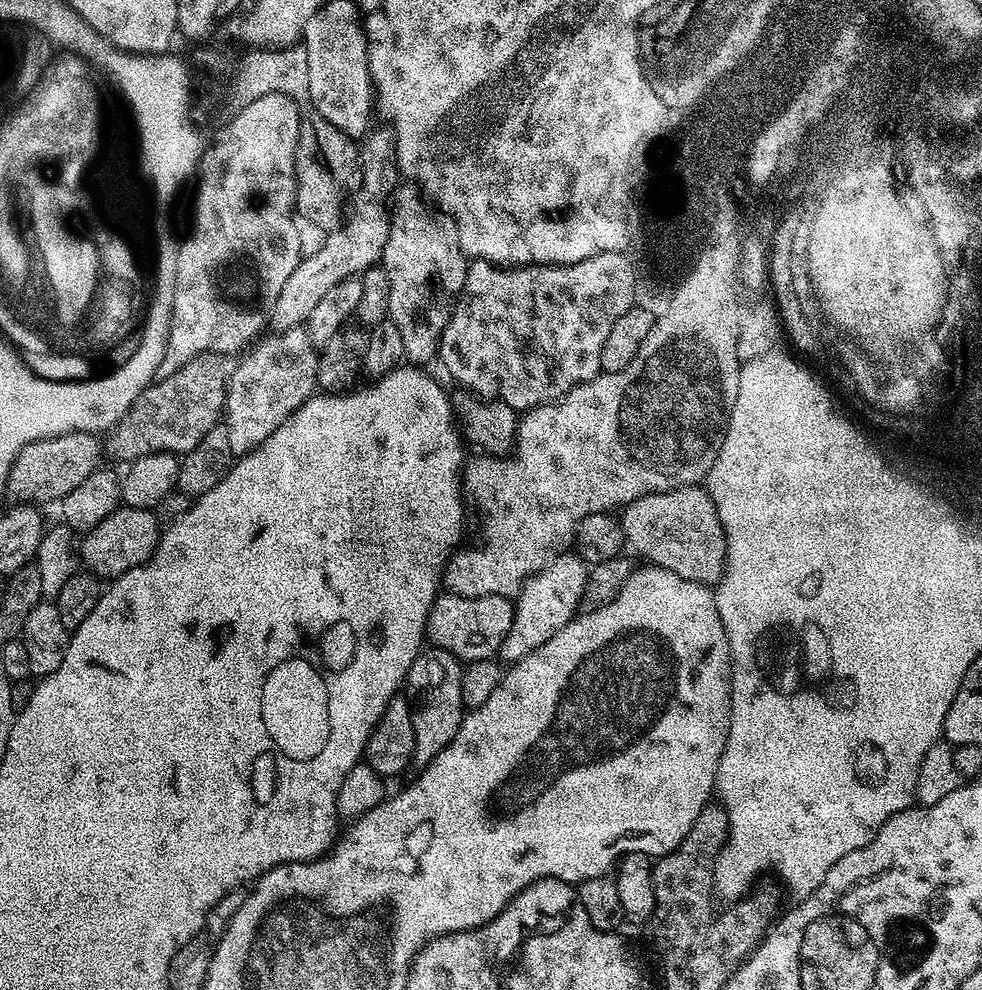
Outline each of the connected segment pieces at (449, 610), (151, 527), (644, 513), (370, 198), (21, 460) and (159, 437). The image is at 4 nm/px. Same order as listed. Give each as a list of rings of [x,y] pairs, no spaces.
[[[437,595],[428,615],[427,643],[454,654],[461,662],[493,659],[510,634],[513,611],[513,601],[506,596]]]
[[[121,506],[114,510],[114,514],[102,518],[98,526],[83,533],[78,544],[78,556],[83,567],[97,577],[115,578],[132,568],[137,568],[139,564],[145,564],[155,552],[161,535],[162,525],[156,519],[153,509]]]
[[[688,485],[643,495],[624,506],[620,521],[625,543],[655,567],[669,569],[688,581],[719,581],[725,562],[725,530],[705,487]]]
[[[384,128],[378,132],[372,130],[359,141],[358,147],[360,149],[360,186],[350,197],[350,207],[347,209],[340,227],[335,232],[327,233],[323,237],[324,245],[313,256],[305,255],[301,259],[300,265],[294,270],[294,274],[290,274],[290,278],[286,278],[286,286],[282,286],[282,292],[272,303],[270,324],[271,327],[274,326],[273,329],[283,330],[307,325],[310,310],[314,310],[314,306],[318,306],[318,301],[333,286],[338,286],[338,282],[343,280],[359,277],[366,269],[381,263],[386,238],[388,237],[388,222],[390,219],[389,213],[386,211],[386,205],[393,193],[397,191],[398,169],[396,167],[395,137],[391,131]]]
[[[70,432],[66,435],[54,437],[54,439],[35,440],[20,448],[19,454],[15,456],[15,460],[10,466],[10,474],[8,475],[7,495],[13,496],[15,503],[20,506],[45,506],[51,502],[58,502],[66,494],[70,494],[70,490],[74,490],[74,486],[84,482],[86,478],[90,478],[90,474],[97,471],[98,464],[96,458],[100,455],[100,444],[95,435],[86,432]]]
[[[203,352],[192,356],[190,362],[174,370],[174,374],[159,377],[149,384],[107,433],[103,451],[108,451],[116,460],[131,462],[155,452],[183,454],[194,450],[208,431],[221,423],[226,408],[224,360],[221,353]]]

